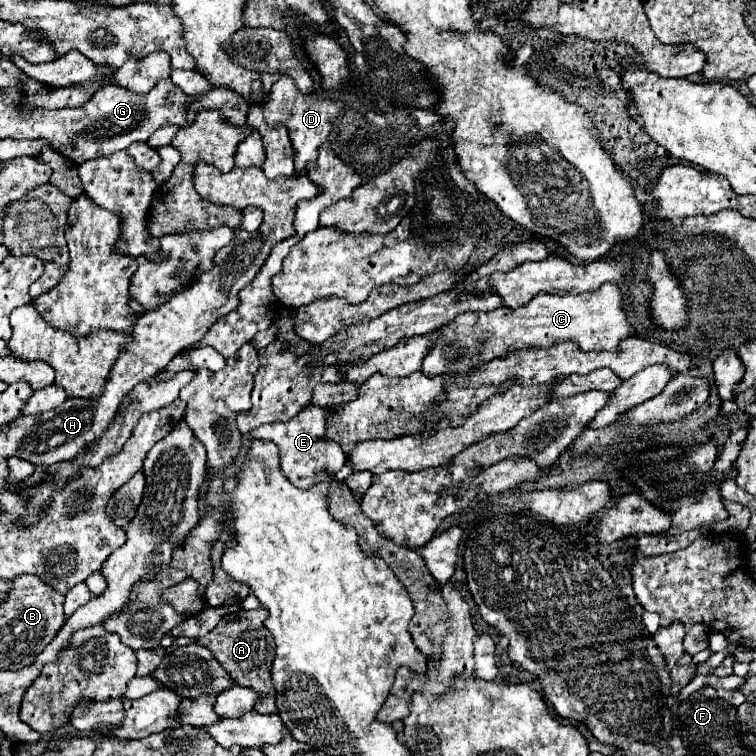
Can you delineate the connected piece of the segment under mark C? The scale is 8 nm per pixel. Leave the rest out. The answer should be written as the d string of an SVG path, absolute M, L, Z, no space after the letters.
M604 283L596 291L578 295L538 293L524 307L498 307L490 313L462 313L452 323L440 327L436 341L422 363L422 373L428 377L468 373L514 351L528 347L546 349L558 341L576 341L580 349L588 351L614 351L620 339L628 335L634 335L634 329L624 315L622 295L614 283Z

